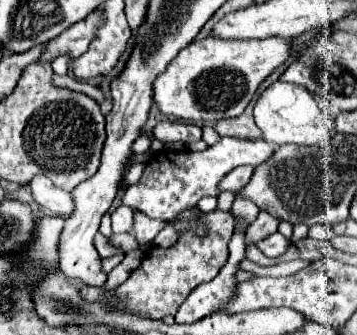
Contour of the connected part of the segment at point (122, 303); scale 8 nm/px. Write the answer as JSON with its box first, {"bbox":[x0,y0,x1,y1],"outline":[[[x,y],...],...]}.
{"bbox":[79,211,233,319],"outline":[[[221,211],[199,213],[197,221],[201,225],[207,225],[205,235],[197,235],[195,231],[185,231],[179,237],[179,241],[175,245],[171,245],[169,249],[153,247],[149,251],[149,257],[145,255],[141,265],[117,289],[105,291],[103,287],[93,287],[93,285],[83,283],[79,287],[81,297],[89,303],[101,303],[101,305],[109,307],[111,311],[133,313],[133,315],[141,315],[147,319],[161,319],[165,315],[175,315],[179,305],[187,299],[187,295],[201,283],[215,279],[217,273],[221,271],[221,267],[229,259],[227,243],[231,239],[231,231],[233,231],[233,215],[221,213]]]}

